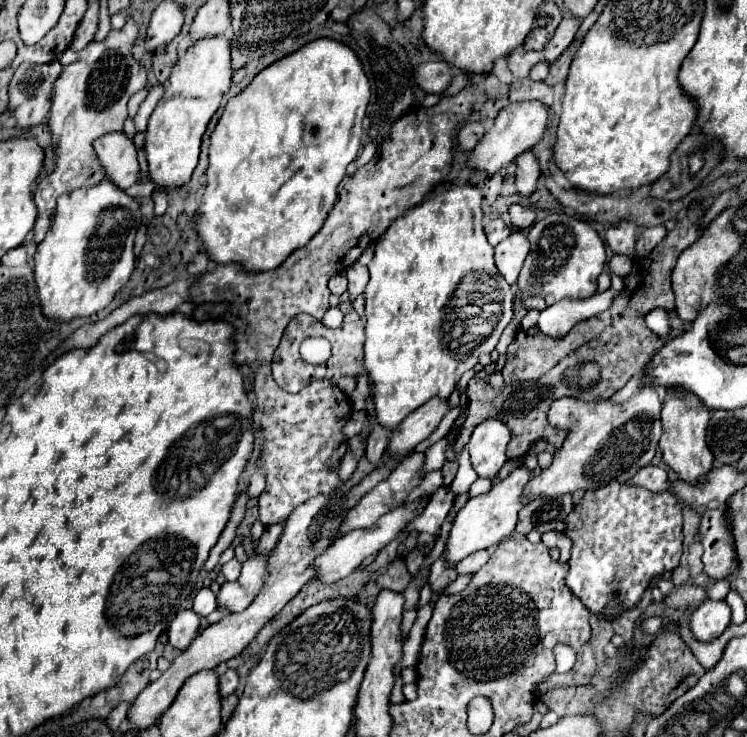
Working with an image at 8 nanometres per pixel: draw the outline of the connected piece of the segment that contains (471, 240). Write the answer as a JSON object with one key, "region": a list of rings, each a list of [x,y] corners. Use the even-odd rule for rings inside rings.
{"region":[[[463,185],[463,187],[451,187],[449,191],[435,195],[433,199],[417,205],[417,209],[409,209],[409,213],[397,221],[393,221],[393,225],[385,231],[385,237],[377,243],[375,247],[375,257],[369,263],[369,273],[371,279],[367,283],[365,289],[365,315],[367,315],[367,327],[365,327],[365,367],[369,369],[369,381],[371,381],[371,389],[373,389],[373,401],[375,401],[375,417],[379,421],[381,427],[385,429],[395,429],[411,411],[415,411],[417,407],[421,407],[423,403],[427,403],[433,397],[439,399],[449,399],[451,393],[455,391],[461,375],[469,369],[473,369],[479,363],[479,355],[483,353],[491,353],[503,333],[503,329],[509,325],[511,317],[513,317],[513,297],[515,291],[509,291],[509,285],[505,283],[505,279],[501,275],[497,275],[497,267],[493,263],[493,247],[487,243],[487,237],[483,233],[483,193],[481,189],[473,187],[473,185]],[[493,299],[497,299],[497,309],[481,309],[481,307],[489,307],[493,303]]]}

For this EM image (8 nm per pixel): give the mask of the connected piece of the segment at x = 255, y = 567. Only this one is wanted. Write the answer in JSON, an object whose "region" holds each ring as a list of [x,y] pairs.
{"region":[[[249,557],[243,563],[241,577],[233,583],[225,581],[217,593],[217,609],[225,609],[229,613],[237,613],[247,609],[253,597],[259,593],[265,579],[265,561],[267,557]]]}

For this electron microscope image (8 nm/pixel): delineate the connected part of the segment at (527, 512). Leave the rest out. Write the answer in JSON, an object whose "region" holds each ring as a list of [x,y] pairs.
{"region":[[[561,495],[561,497],[539,497],[537,501],[531,501],[521,507],[519,511],[519,523],[517,529],[519,533],[527,535],[531,529],[539,529],[541,533],[553,531],[557,527],[557,521],[561,519],[561,507],[563,507],[563,521],[573,509],[573,499],[571,495]]]}

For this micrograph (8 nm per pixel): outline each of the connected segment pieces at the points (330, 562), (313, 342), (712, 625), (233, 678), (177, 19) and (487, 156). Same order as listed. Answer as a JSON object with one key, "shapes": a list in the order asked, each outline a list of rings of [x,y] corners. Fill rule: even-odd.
{"shapes":[[[[417,501],[411,503],[409,507],[405,505],[399,505],[397,509],[389,511],[385,517],[381,517],[373,527],[367,527],[367,529],[355,529],[353,533],[347,533],[343,537],[339,537],[333,545],[329,545],[329,549],[325,549],[321,553],[321,557],[315,557],[313,559],[313,569],[315,569],[315,579],[325,583],[325,585],[331,585],[343,577],[347,577],[351,571],[355,571],[361,561],[373,553],[377,553],[379,549],[383,549],[385,545],[389,545],[415,517],[415,507],[417,507]]],[[[323,337],[307,338],[300,347],[302,359],[312,365],[319,365],[331,356],[331,344]]],[[[703,601],[691,615],[689,627],[697,641],[713,641],[729,627],[731,609],[725,601]]],[[[227,669],[221,677],[219,677],[219,695],[221,697],[227,697],[231,695],[239,685],[239,677],[237,677],[237,671],[235,669]]],[[[163,1],[151,17],[147,35],[145,35],[145,49],[155,53],[157,49],[165,47],[173,41],[183,25],[183,9],[175,1]]],[[[539,101],[509,103],[499,111],[493,127],[483,135],[483,139],[471,151],[467,159],[467,167],[479,169],[485,173],[497,173],[501,167],[511,163],[519,153],[529,151],[533,145],[537,145],[545,133],[545,125],[547,125],[547,109],[543,103]]]]}

